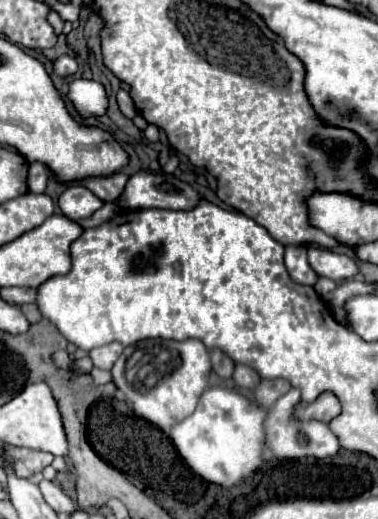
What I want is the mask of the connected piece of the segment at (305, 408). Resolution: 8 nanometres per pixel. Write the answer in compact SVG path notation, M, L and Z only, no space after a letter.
M330 392L320 394L320 398L316 402L312 402L312 404L300 404L296 408L296 416L300 420L312 420L314 418L314 420L330 422L338 414L340 414L340 402Z

